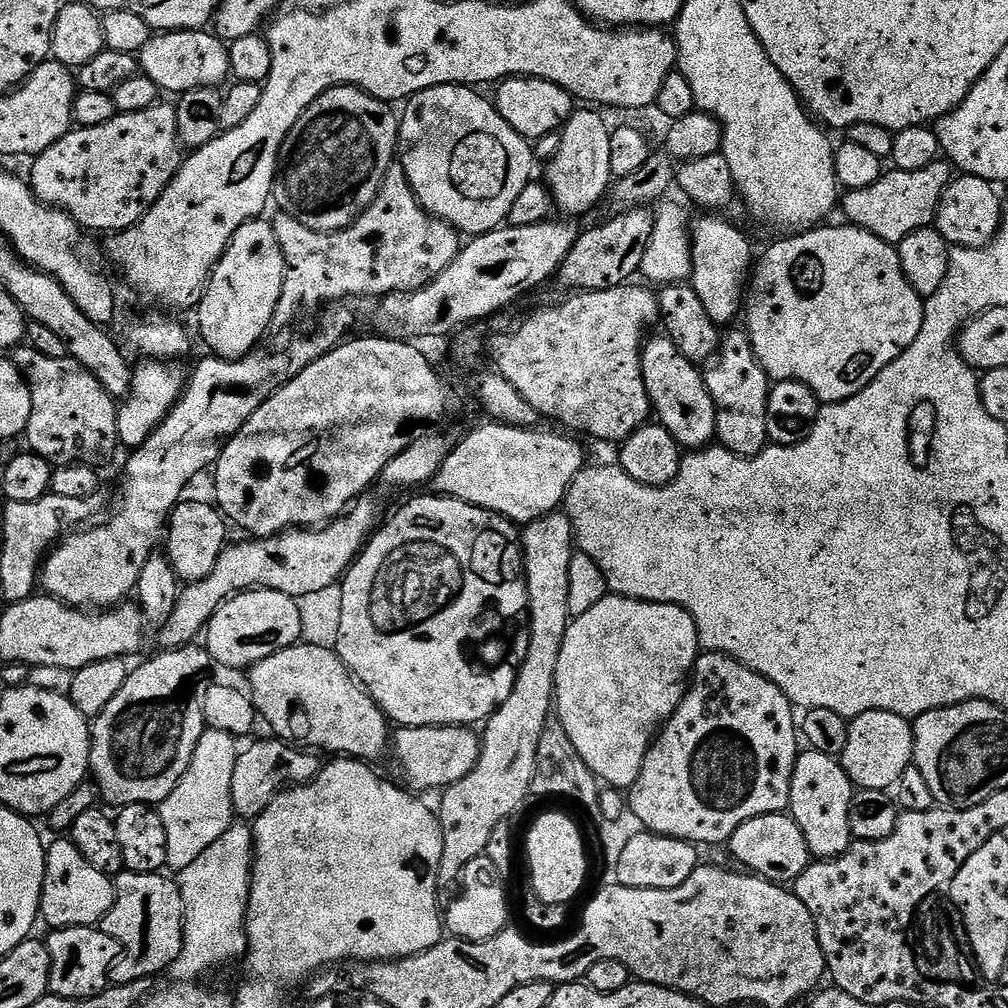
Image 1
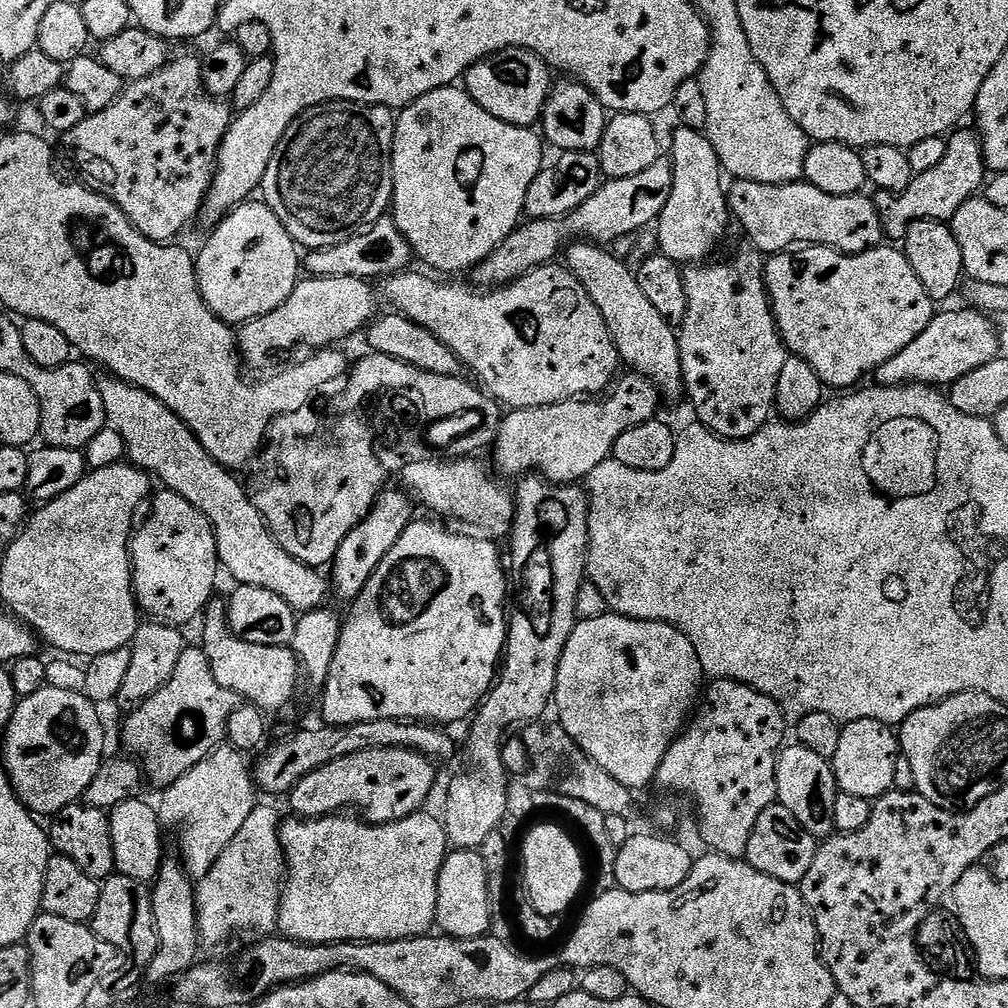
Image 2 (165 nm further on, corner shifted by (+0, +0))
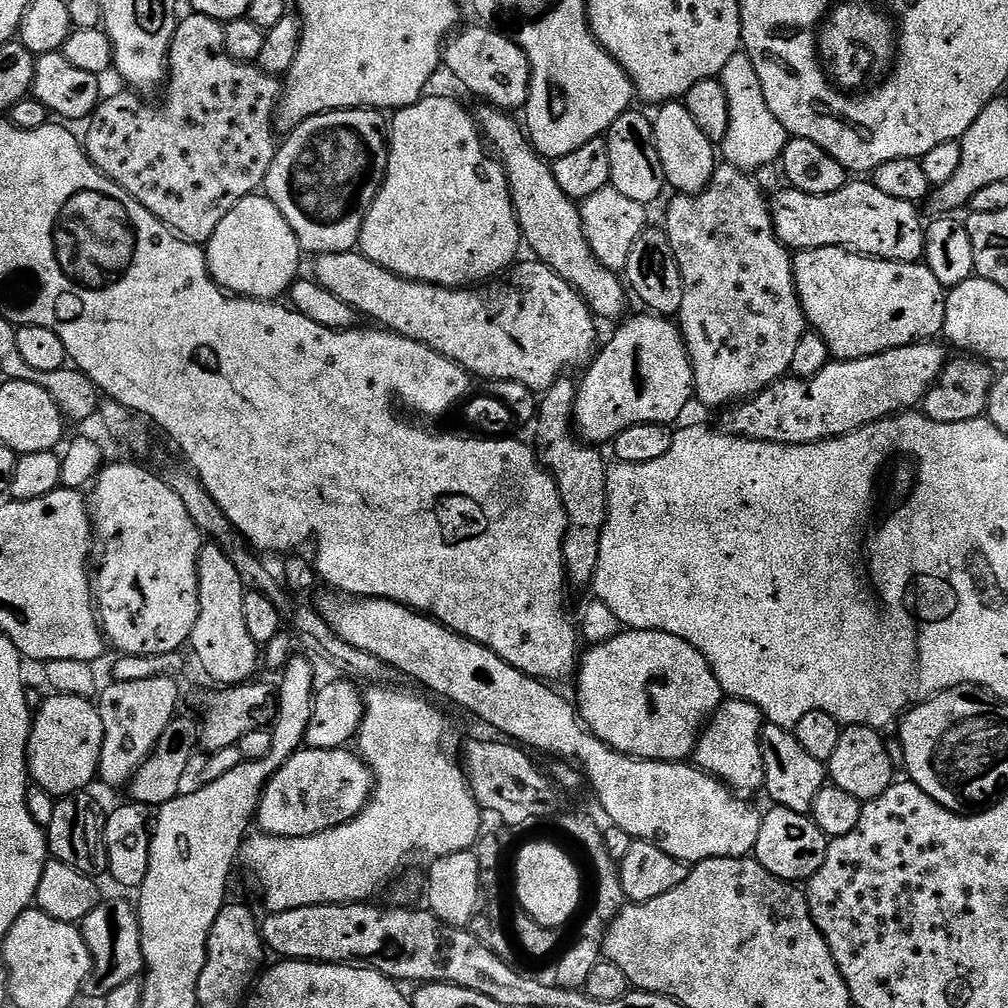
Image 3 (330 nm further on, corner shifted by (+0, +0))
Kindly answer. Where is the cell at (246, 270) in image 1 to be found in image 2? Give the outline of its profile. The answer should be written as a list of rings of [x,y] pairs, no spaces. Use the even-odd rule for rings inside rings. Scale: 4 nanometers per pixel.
[[[252,203],[233,208],[215,225],[212,237],[195,257],[196,281],[206,306],[230,326],[242,325],[282,306],[302,276],[302,256],[286,226],[267,204]]]

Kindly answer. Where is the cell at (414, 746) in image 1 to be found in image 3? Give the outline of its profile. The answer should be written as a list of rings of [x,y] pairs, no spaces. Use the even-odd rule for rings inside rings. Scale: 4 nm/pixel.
[[[301,747],[268,780],[255,823],[266,836],[306,838],[350,822],[368,805],[374,781],[368,765],[355,751]]]

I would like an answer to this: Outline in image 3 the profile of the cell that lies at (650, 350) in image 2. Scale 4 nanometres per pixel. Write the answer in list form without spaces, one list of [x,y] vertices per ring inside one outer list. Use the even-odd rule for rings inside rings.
[[[484,106],[481,109],[481,112],[475,113],[476,123],[491,155],[504,166],[516,221],[520,223],[520,235],[527,251],[529,248],[532,251],[529,253],[535,259],[571,284],[588,303],[593,316],[601,321],[619,321],[625,315],[624,307],[630,301],[625,281],[617,273],[602,266],[600,259],[592,253],[577,201],[570,199],[562,186],[558,186],[552,173],[552,164],[533,148],[521,121],[519,124],[512,117],[515,115],[503,108]]]

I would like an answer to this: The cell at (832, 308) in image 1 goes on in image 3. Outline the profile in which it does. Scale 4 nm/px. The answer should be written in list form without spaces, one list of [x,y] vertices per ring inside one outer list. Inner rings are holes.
[[[806,248],[795,253],[792,273],[804,319],[826,342],[836,360],[861,360],[907,344],[919,344],[939,337],[946,318],[946,290],[934,278],[927,264],[907,264],[897,260],[876,260],[846,248],[821,250]]]

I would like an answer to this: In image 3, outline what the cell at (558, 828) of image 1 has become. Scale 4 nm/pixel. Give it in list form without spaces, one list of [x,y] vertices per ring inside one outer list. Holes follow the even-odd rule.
[[[544,840],[522,845],[516,856],[516,900],[535,924],[544,928],[563,929],[563,924],[580,908],[580,872],[575,862],[558,845],[547,844]]]

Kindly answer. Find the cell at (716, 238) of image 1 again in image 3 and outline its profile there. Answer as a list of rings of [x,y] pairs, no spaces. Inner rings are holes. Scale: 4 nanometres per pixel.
[[[669,102],[663,105],[653,119],[655,145],[658,146],[659,158],[662,159],[665,183],[675,193],[696,195],[710,182],[718,167],[718,154],[715,145],[706,138],[706,134],[695,125],[694,118],[683,103]]]

